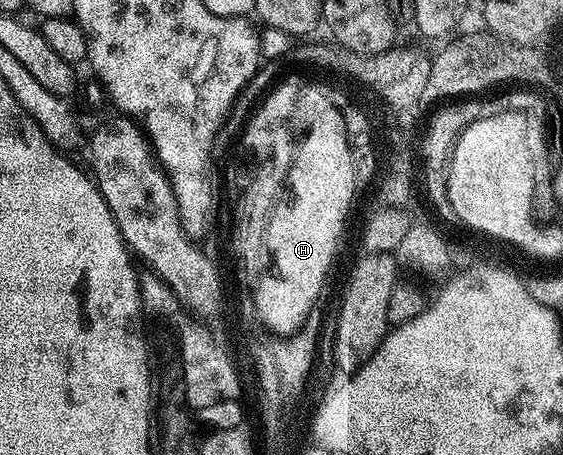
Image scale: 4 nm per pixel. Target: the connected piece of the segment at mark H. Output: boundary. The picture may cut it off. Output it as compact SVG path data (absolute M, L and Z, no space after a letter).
M322 115L322 119L318 119L317 125L314 126L314 131L310 131L310 139L306 139L306 193L293 196L290 205L285 208L279 208L277 215L274 215L274 223L270 223L270 247L274 251L274 277L266 279L266 283L262 283L262 291L252 302L255 309L258 311L258 317L263 326L273 333L293 333L298 330L309 310L319 302L318 294L322 291L322 286L326 283L326 274L330 271L330 266L334 263L334 254L338 251L338 241L343 238L342 230L344 229L344 217L352 212L352 206L347 202L350 198L350 193L356 189L354 181L354 152L350 150L350 140L346 137L346 115Z

